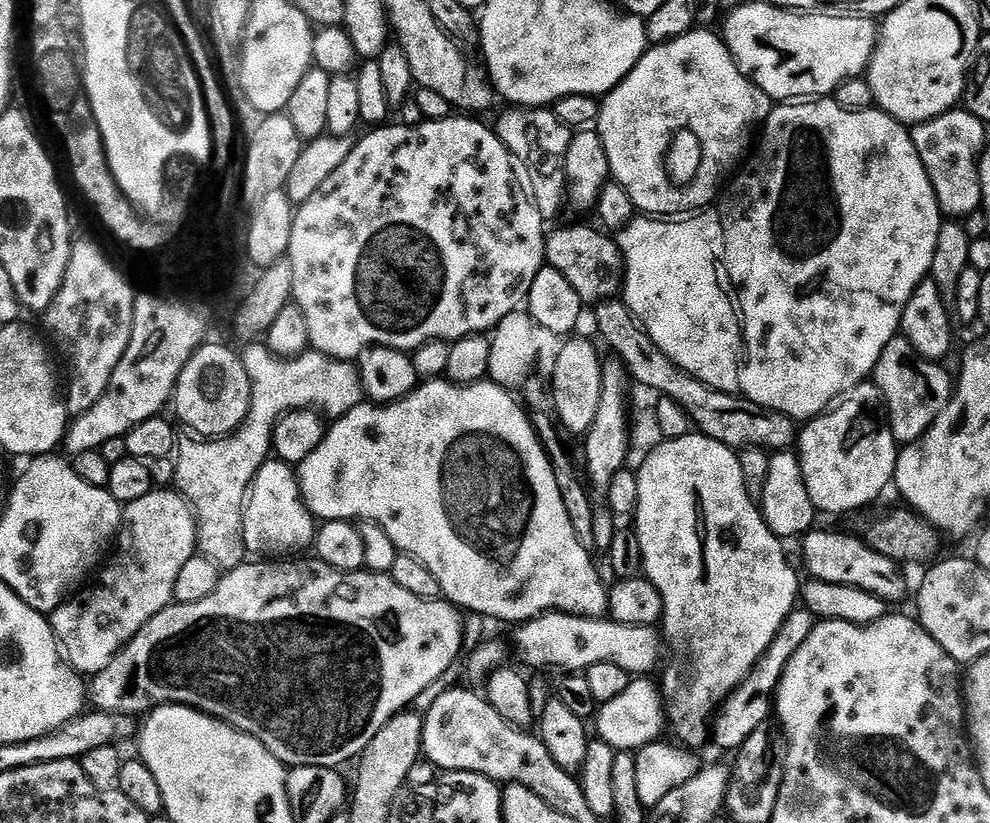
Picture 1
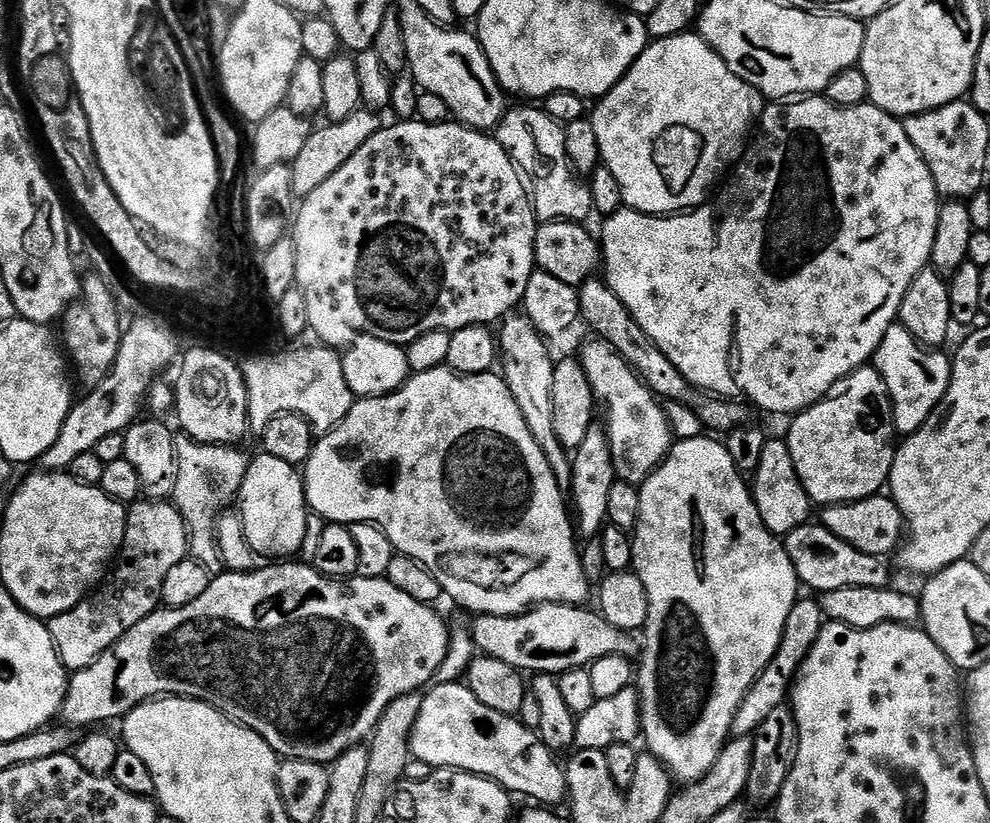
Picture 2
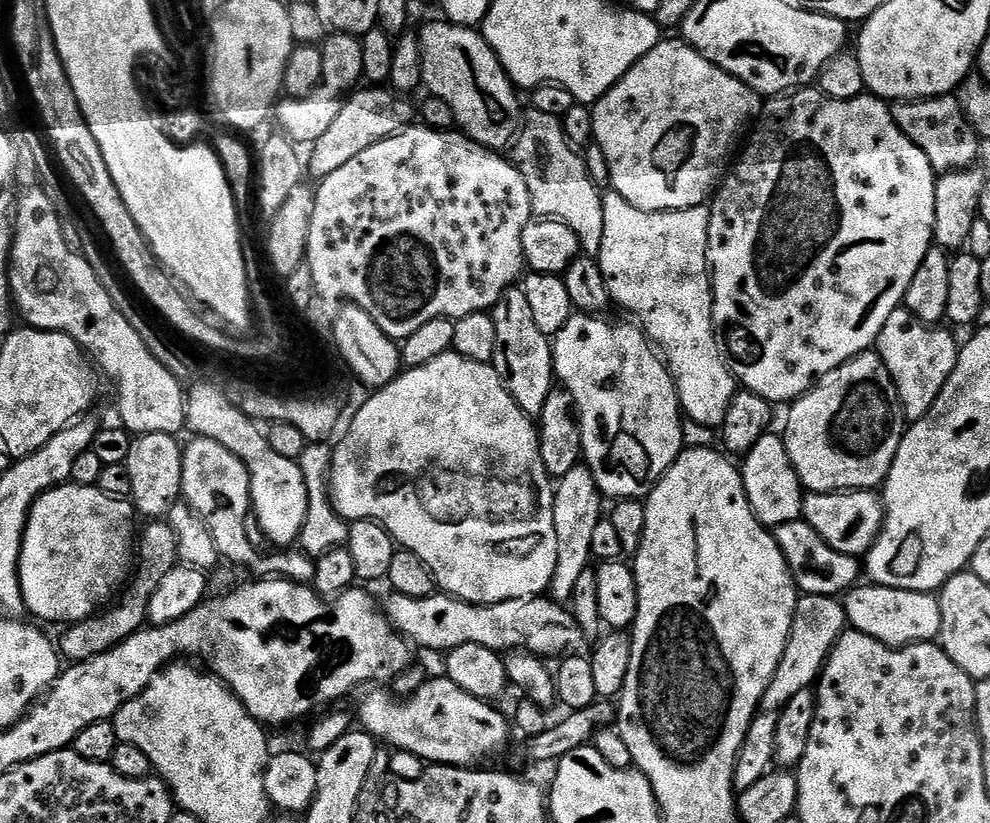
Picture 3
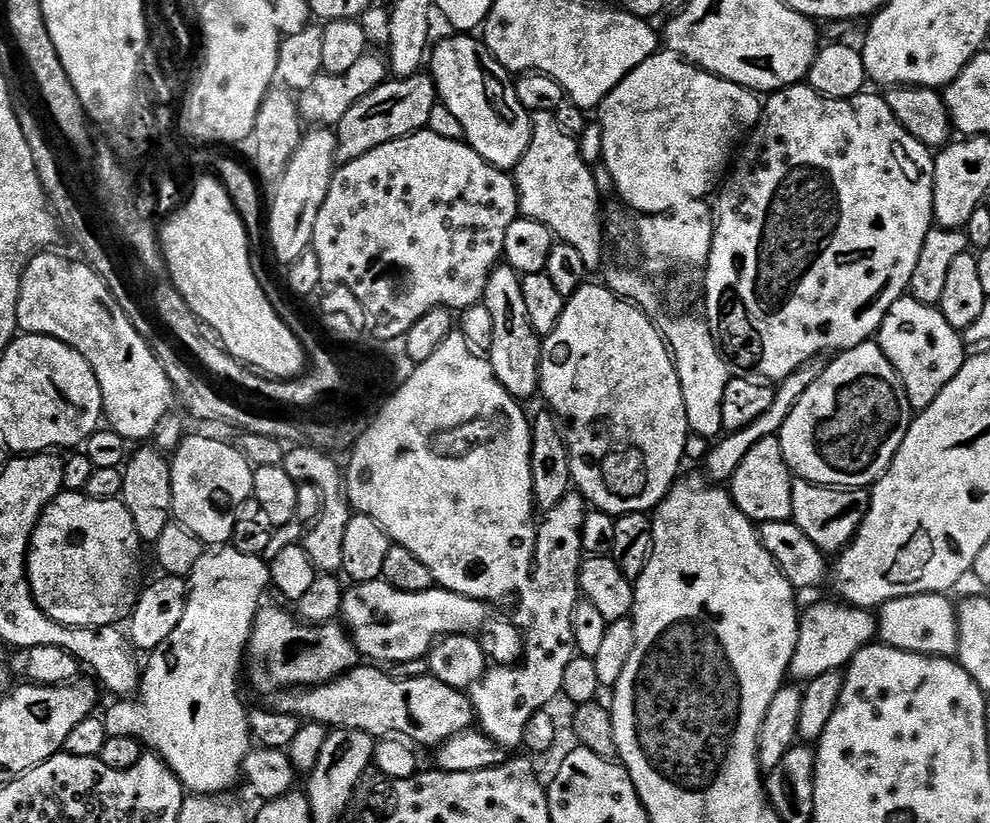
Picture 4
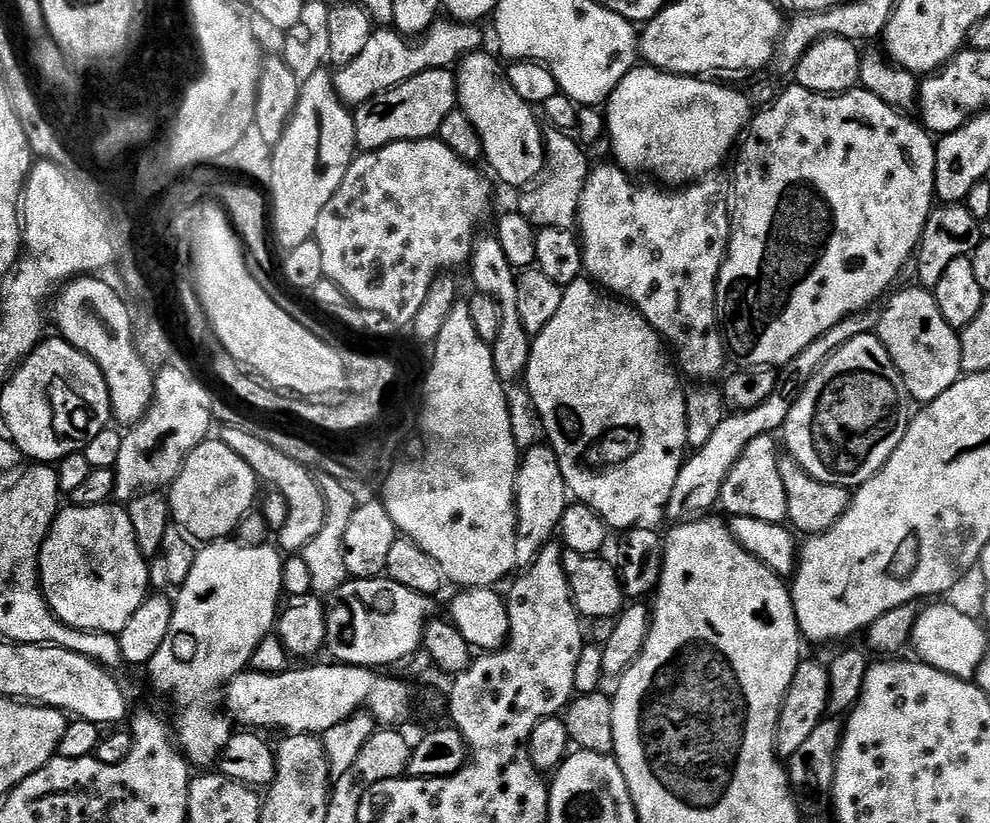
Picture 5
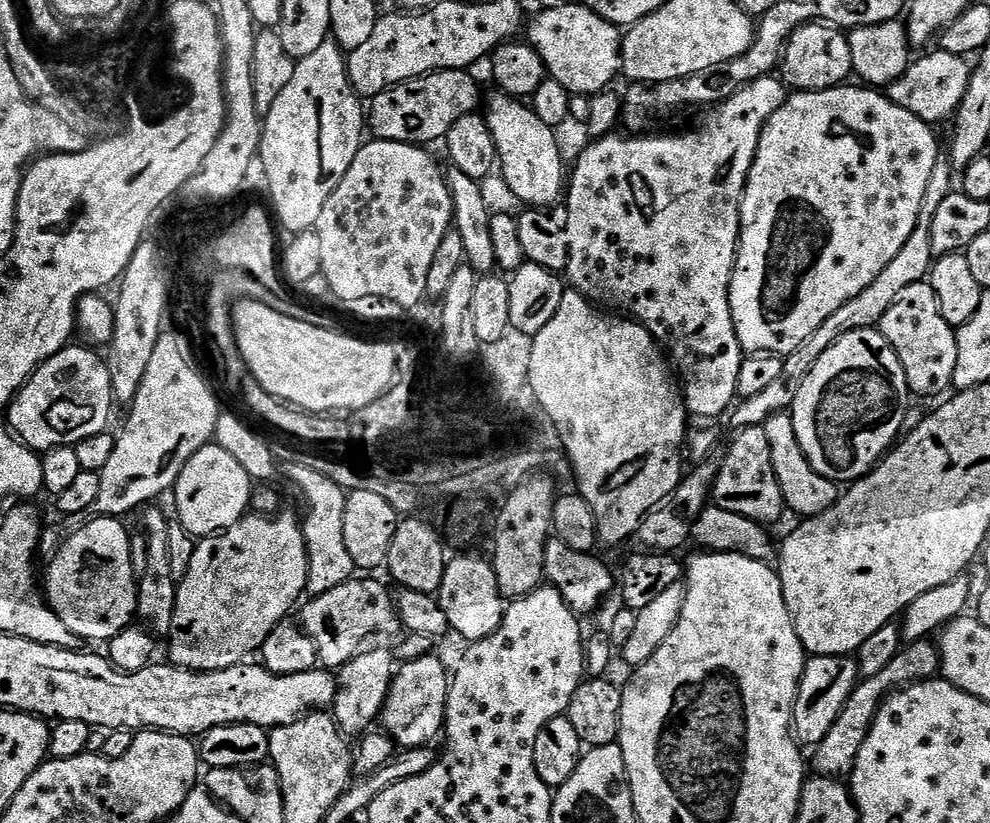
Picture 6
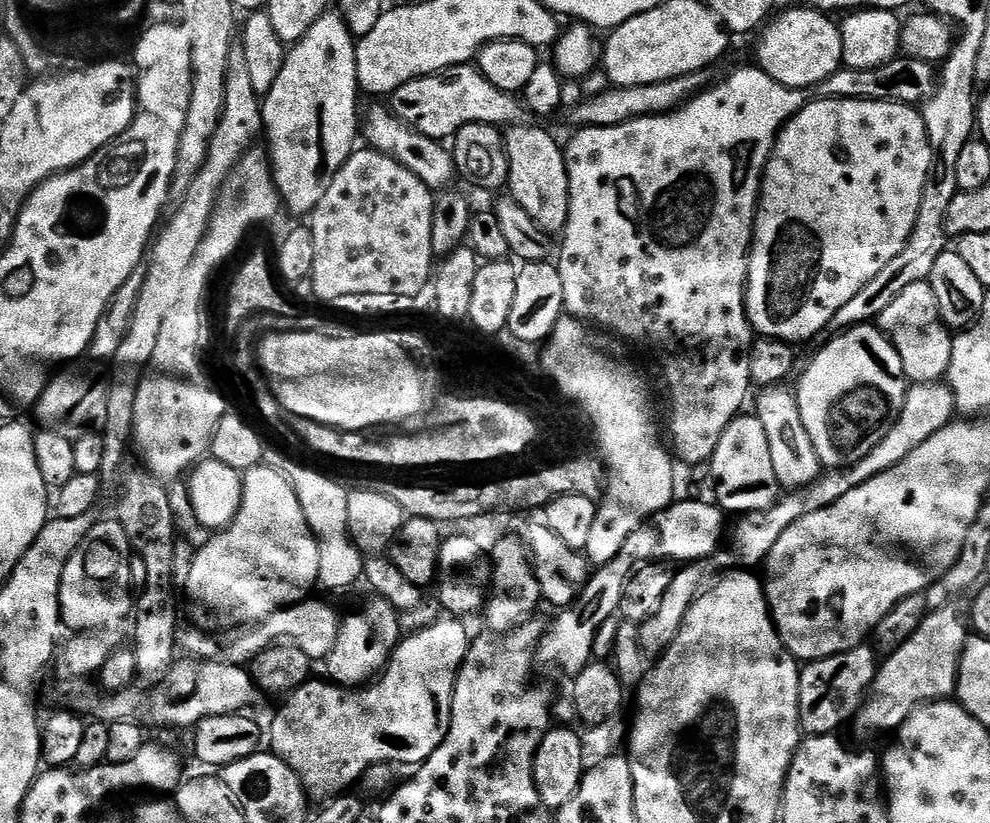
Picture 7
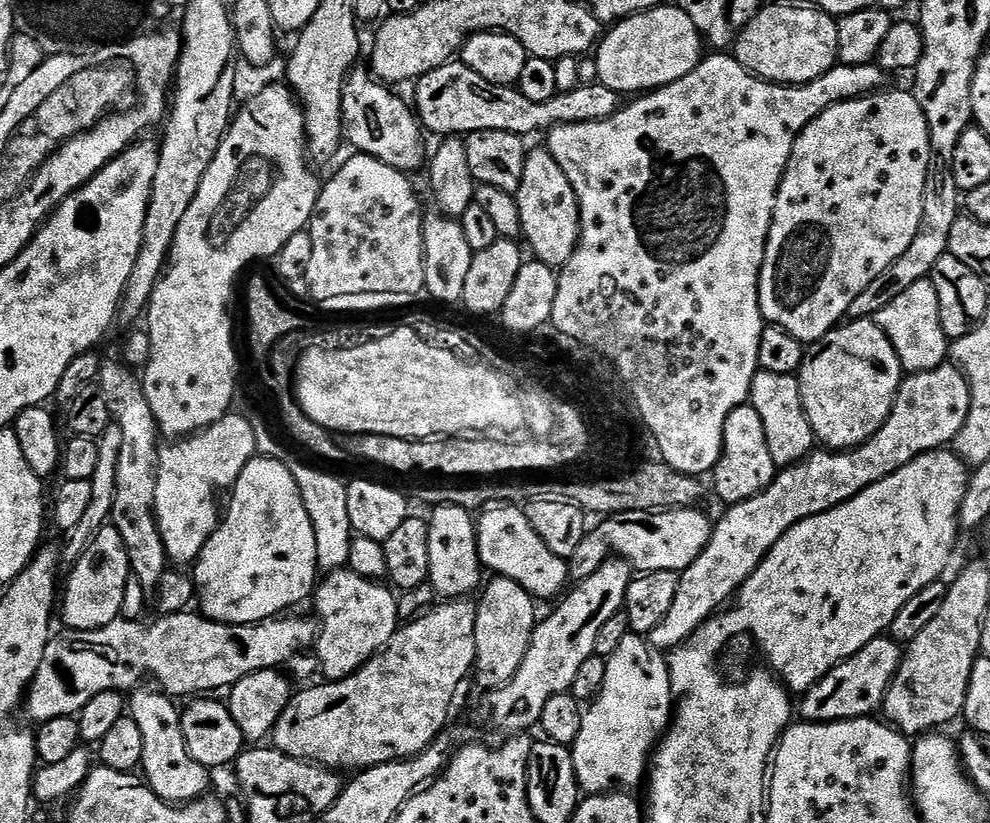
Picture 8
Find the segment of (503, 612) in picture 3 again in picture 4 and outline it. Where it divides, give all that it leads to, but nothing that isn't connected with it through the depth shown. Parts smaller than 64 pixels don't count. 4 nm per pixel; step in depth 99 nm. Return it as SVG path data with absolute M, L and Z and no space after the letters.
M381 578L365 584L353 583L351 587L345 591L344 601L340 607L343 627L352 637L352 642L361 657L369 656L372 659L369 661L379 662L384 666L425 658L436 642L445 636L471 636L479 633L486 618L485 601L475 600L457 592L448 592L439 586L434 586L425 592L403 592Z

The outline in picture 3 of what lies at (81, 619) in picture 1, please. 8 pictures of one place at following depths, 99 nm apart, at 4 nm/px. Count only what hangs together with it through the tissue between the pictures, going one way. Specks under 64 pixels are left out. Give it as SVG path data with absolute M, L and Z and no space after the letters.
M166 522L145 524L148 525L145 528L143 525L138 536L138 559L134 564L134 575L127 581L126 587L119 593L118 599L109 603L89 620L82 620L79 624L71 625L65 631L68 633L58 640L58 648L65 661L83 662L103 652L109 652L115 644L120 644L126 638L130 638L145 625L150 597L153 596L154 590L158 590L162 578L166 578L166 574L170 574L170 570L177 567L178 564L176 535L172 532L172 527Z

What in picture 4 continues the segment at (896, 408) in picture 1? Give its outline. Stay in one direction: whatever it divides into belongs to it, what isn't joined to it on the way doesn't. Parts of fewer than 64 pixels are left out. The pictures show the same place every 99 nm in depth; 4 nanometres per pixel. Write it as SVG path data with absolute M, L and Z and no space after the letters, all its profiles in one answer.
M911 294L901 296L894 306L890 306L878 333L878 343L898 378L902 378L906 398L916 414L923 412L942 390L946 390L946 382L962 370L966 359L963 335L946 322L939 307L918 302Z

